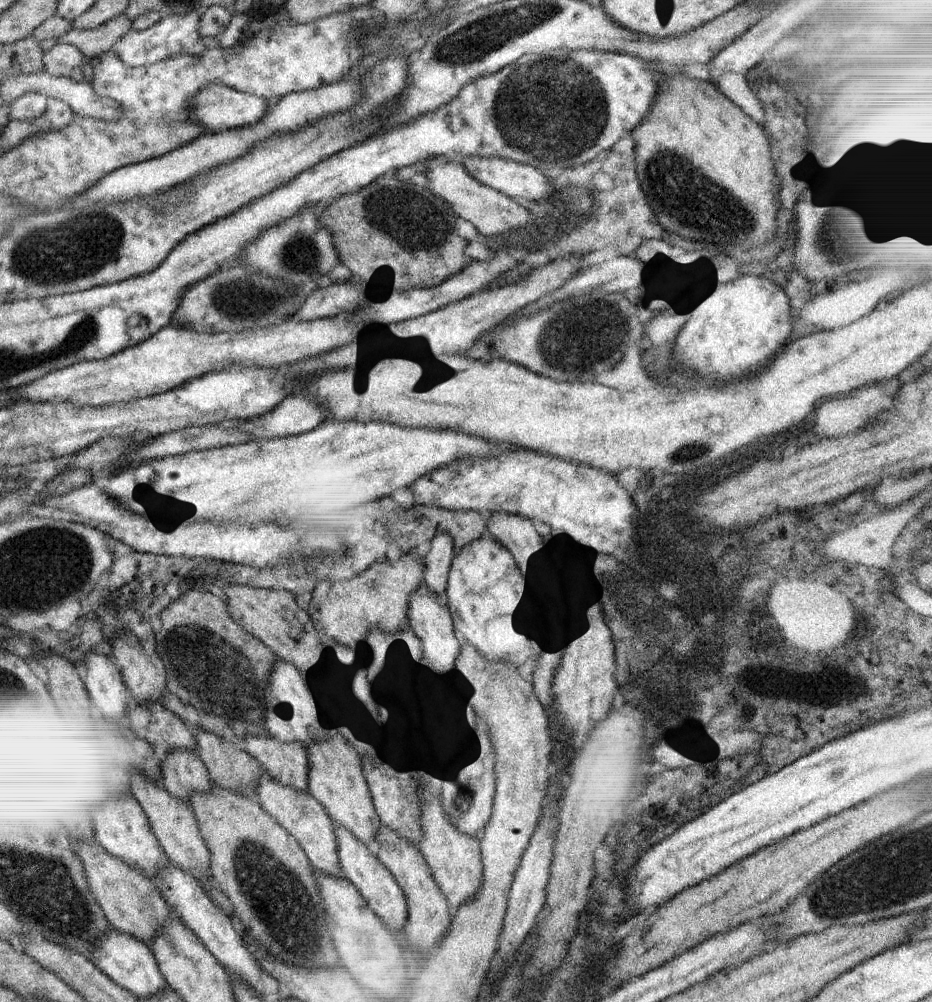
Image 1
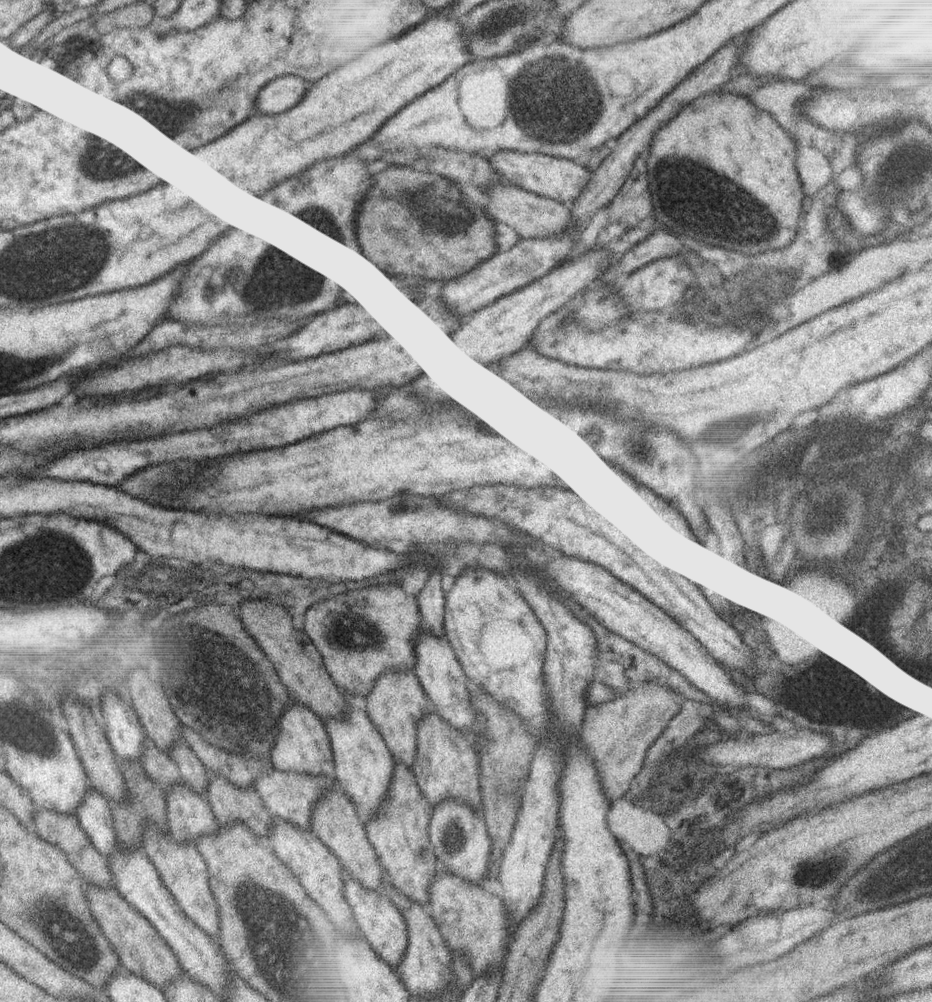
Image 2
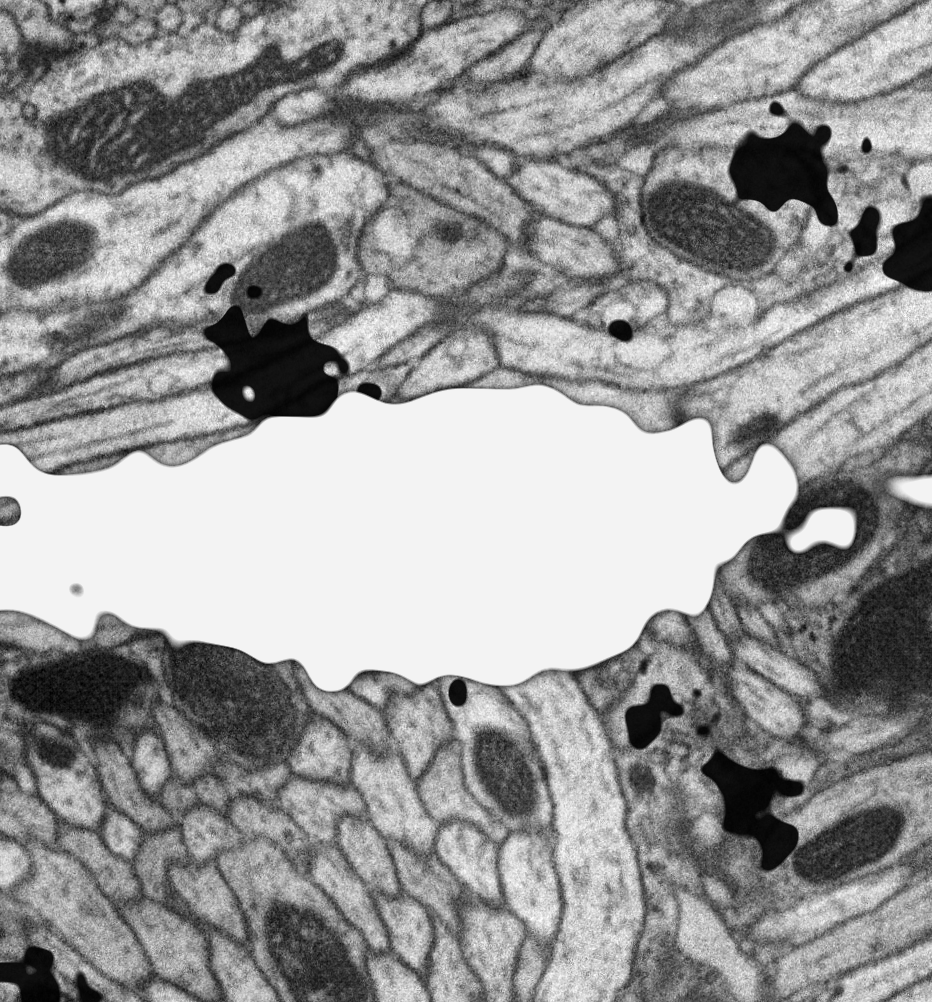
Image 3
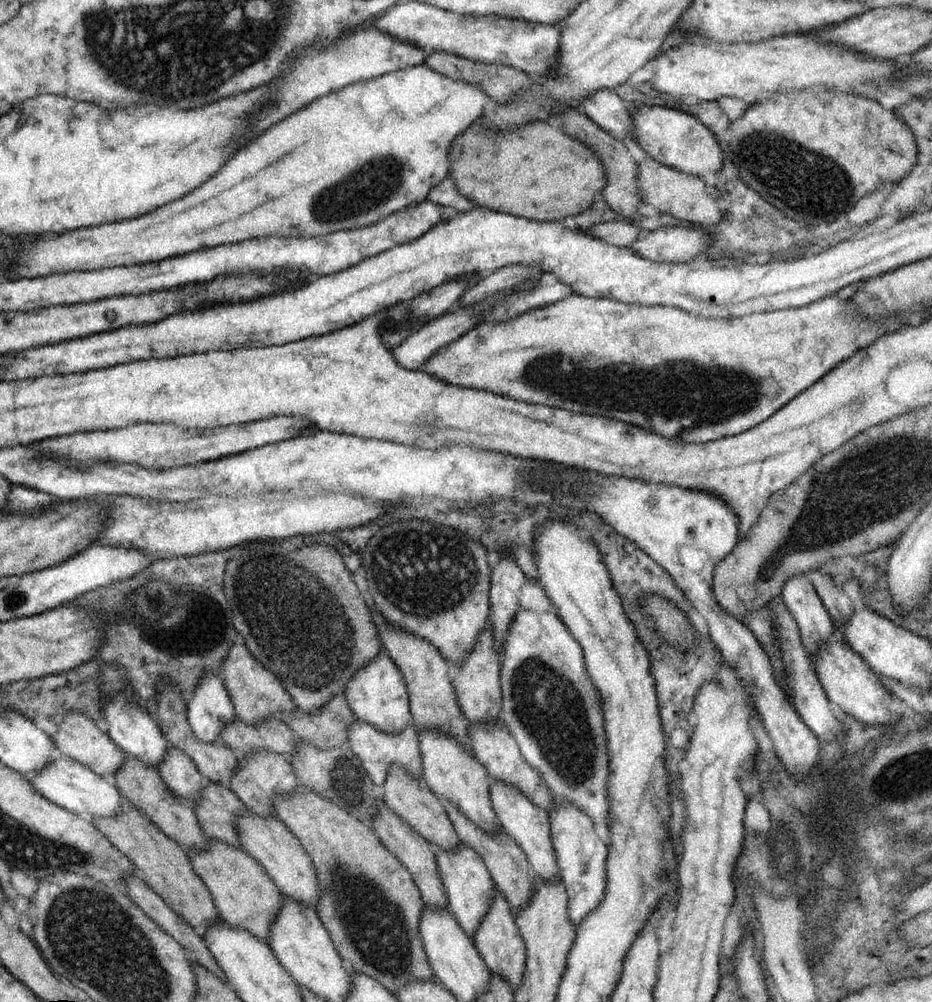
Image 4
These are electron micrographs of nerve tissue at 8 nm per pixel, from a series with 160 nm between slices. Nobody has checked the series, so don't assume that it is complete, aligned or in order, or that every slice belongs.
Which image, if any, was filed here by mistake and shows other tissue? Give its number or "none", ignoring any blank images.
none

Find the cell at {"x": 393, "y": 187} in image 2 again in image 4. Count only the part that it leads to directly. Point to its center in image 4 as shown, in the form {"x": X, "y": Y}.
{"x": 538, "y": 173}

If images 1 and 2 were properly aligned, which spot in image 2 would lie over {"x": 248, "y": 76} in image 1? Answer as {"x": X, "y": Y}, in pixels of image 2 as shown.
{"x": 259, "y": 60}

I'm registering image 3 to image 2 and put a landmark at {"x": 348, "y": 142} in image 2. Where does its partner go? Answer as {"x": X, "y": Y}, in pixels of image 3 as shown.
{"x": 337, "y": 157}

